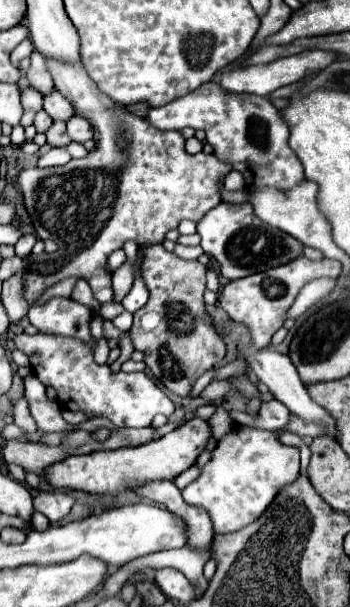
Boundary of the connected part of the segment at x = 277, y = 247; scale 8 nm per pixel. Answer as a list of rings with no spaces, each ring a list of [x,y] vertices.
[[[221,202],[197,222],[197,232],[201,236],[201,248],[219,262],[221,276],[229,280],[245,278],[245,276],[287,264],[297,256],[301,256],[301,250],[303,250],[301,242],[259,220],[249,202],[243,202],[243,204]]]

